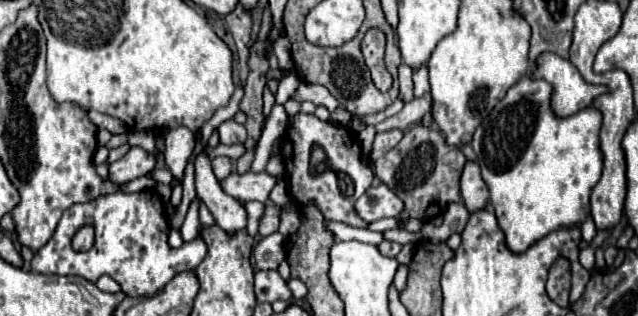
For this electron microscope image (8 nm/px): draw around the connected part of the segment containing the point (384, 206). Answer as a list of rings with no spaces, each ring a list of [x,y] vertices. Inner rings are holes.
[[[378,184],[368,188],[356,200],[354,210],[364,222],[374,222],[380,218],[396,218],[402,212],[402,200],[386,184]]]

